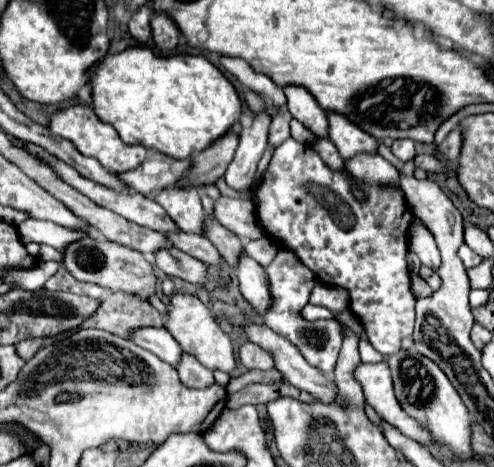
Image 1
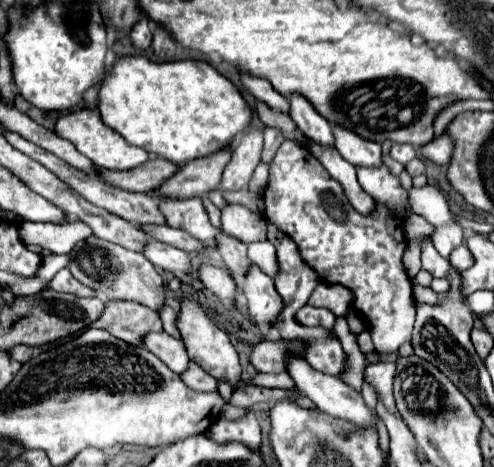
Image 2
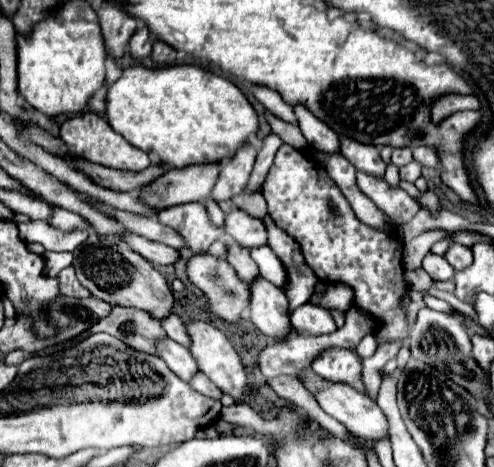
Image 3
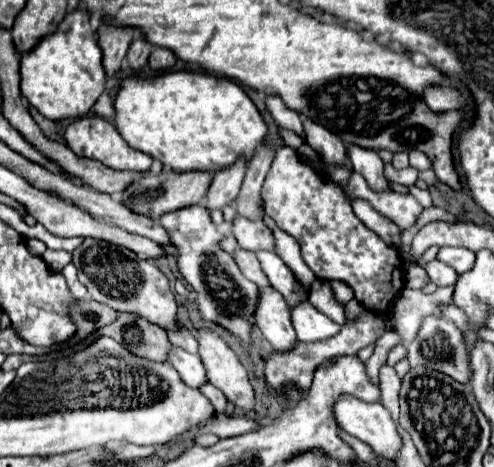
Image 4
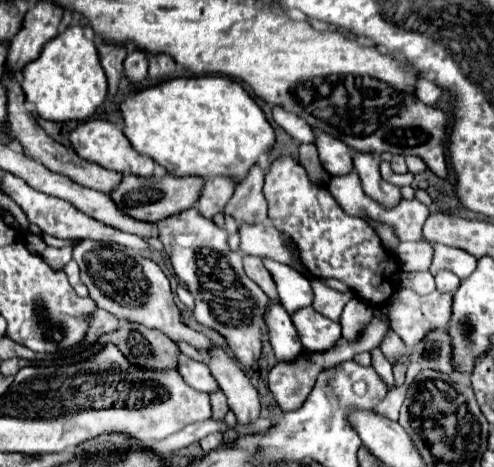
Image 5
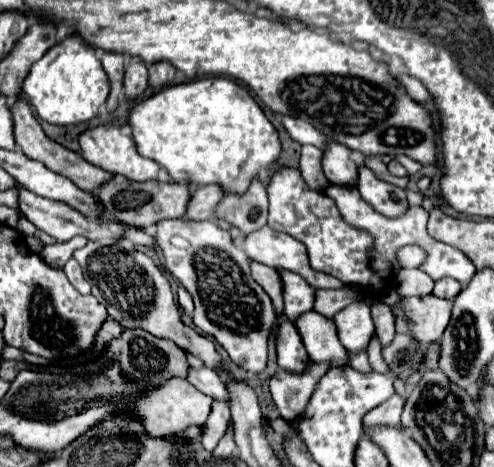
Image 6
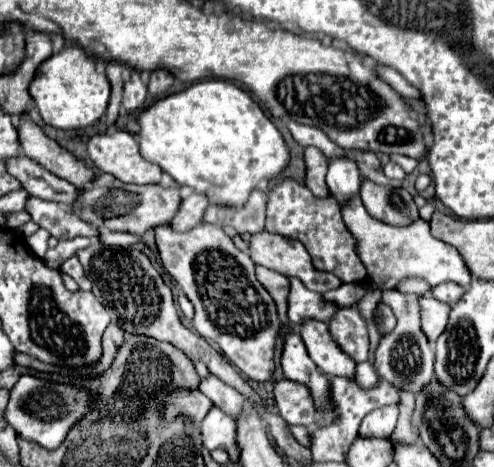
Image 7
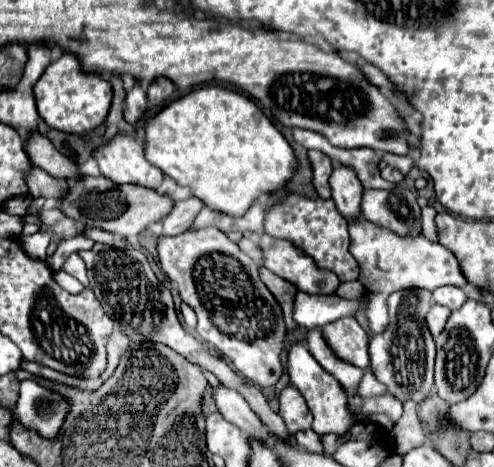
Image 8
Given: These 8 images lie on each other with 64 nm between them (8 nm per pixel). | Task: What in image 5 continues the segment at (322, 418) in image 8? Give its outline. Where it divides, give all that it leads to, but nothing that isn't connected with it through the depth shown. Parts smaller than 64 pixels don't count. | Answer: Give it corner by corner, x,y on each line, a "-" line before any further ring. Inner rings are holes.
270,300
264,320
268,326
270,344
276,352
276,358
290,360
292,356
300,356
302,344
298,340
298,332
290,320
290,314
284,310
280,300

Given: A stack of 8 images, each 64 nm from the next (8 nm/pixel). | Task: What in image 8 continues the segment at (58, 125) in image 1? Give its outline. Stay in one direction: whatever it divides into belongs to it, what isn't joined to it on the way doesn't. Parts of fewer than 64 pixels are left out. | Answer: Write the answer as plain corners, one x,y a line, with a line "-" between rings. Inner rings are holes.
116,134
112,140
100,144
92,156
96,158
100,172
118,184
138,184
146,188
158,188
164,174
160,168
144,158
144,146
126,134

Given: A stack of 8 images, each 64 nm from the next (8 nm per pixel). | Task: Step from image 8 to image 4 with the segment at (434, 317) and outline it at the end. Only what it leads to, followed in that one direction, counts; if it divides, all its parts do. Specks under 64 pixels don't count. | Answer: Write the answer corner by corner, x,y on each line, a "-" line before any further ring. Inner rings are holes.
452,286
438,288
434,294
424,294
420,290
404,287
392,304
392,330
398,332
404,342
412,342
412,336
416,336
416,328
420,328
420,320
428,314
440,314
436,304
450,302
452,292

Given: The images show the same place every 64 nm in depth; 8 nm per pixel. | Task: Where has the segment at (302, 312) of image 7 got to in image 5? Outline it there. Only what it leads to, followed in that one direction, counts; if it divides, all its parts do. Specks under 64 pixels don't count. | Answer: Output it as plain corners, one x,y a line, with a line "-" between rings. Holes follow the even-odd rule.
264,258
264,266
270,272
270,276
276,284
278,296
282,300
282,306
286,308
288,314
312,304
312,288
310,288
310,280
306,276
296,272
292,266
276,262
276,260

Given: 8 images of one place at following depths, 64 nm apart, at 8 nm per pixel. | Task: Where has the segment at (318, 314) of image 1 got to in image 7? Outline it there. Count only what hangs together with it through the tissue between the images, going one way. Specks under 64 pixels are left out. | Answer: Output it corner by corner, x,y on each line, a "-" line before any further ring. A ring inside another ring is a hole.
304,320
298,332
314,364
328,376
354,376
354,360
342,352
328,330
328,322

